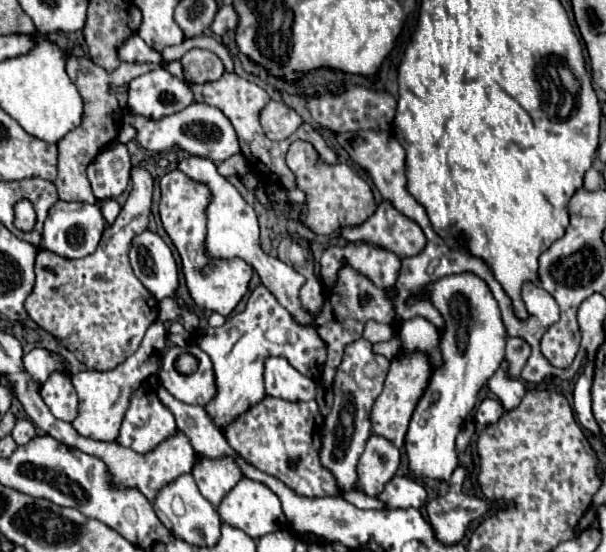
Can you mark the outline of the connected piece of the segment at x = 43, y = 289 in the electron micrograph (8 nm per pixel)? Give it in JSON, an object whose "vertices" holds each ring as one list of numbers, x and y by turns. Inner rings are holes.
{"vertices":[[133,166,133,170,131,170,131,192,129,192,129,198,127,198,125,206,121,208,119,218,115,220,115,224,109,226,109,228,105,228,105,232,103,232,103,236,101,236,101,242,99,242,99,248,97,248,91,256,85,256,83,260,65,260,65,258,57,258,57,254,49,254,47,250,39,250,39,254,37,254,37,260,35,260,35,276,37,276,37,280,35,280,33,292,31,292,29,298,25,300,25,310,27,310,27,314,29,314,45,332,49,332,51,336,55,336,55,338,59,340,59,344,63,344,67,350,71,350,89,370,113,370,115,366,119,366,121,362,125,362,131,354,137,352,137,348,139,348,139,344,141,344,141,340,143,340,147,328,149,328,149,326,157,320,157,316,159,316,157,300,155,300,153,294,149,294,149,290,145,290,145,286,135,278,135,274,133,274,133,270,131,270,131,264,129,264,129,256,127,256,133,236,147,228,149,214,151,214,151,192,153,192,153,176,149,174,149,170,147,170,145,166]]}

